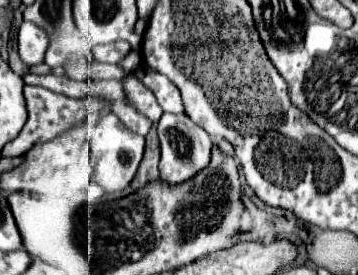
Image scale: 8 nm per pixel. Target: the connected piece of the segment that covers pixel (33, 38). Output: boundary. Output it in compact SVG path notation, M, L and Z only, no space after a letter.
M24 21L18 31L18 51L28 67L42 63L42 27Z

